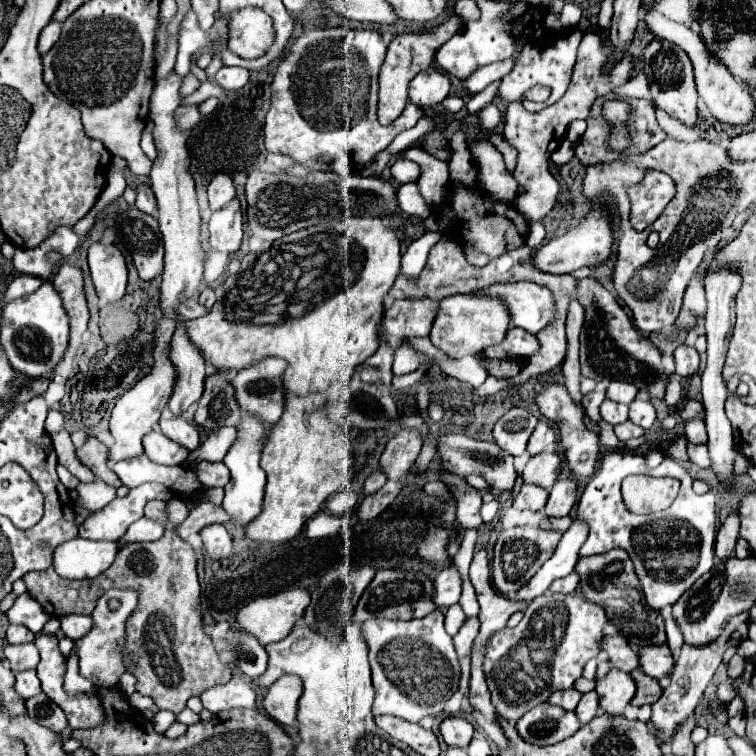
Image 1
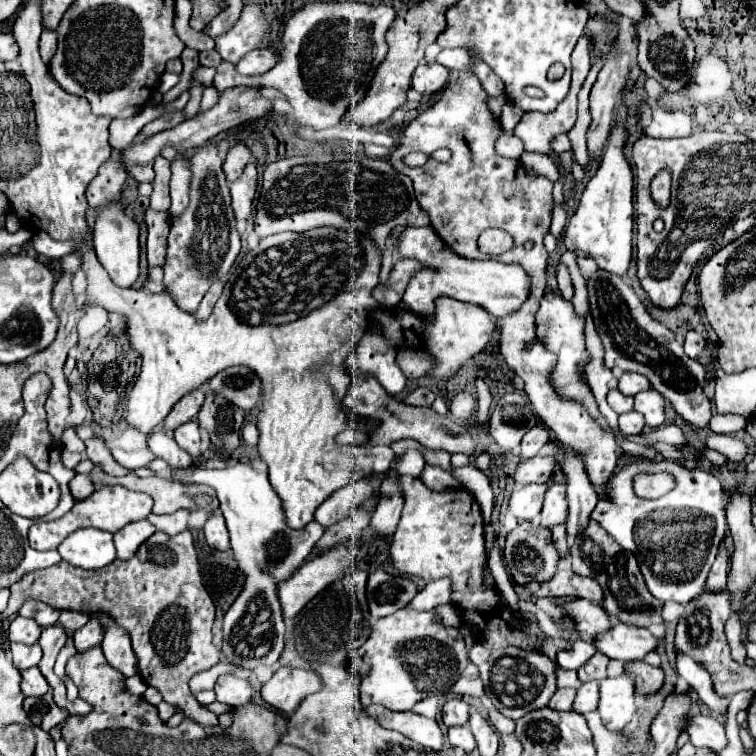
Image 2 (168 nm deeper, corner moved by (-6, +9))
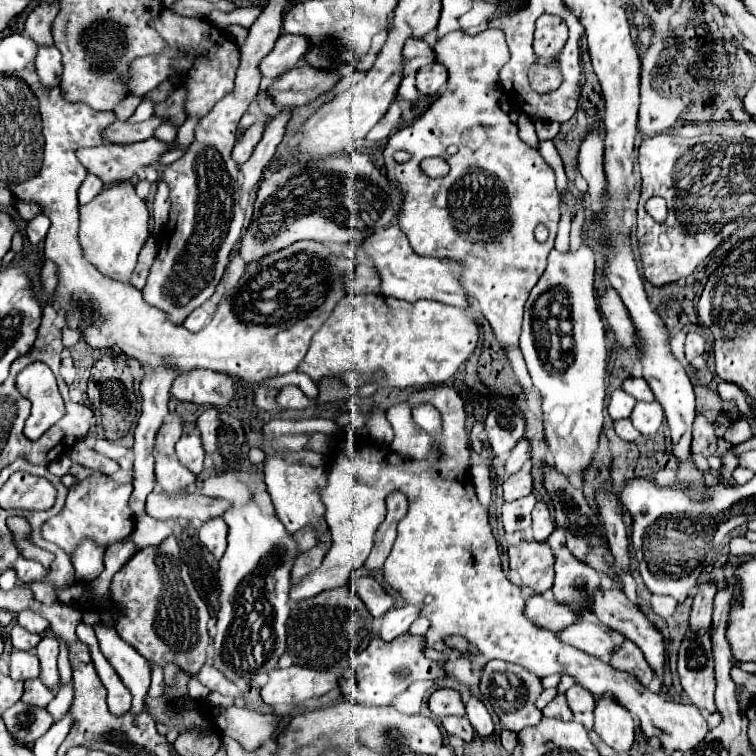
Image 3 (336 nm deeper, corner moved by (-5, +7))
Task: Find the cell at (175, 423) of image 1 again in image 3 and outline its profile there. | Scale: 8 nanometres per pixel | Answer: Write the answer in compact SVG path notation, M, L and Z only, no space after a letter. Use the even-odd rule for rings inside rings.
M184 434L178 444L176 444L176 458L182 462L182 466L186 466L188 470L192 470L192 474L200 474L202 464L204 464L204 448L202 448L202 440L200 436L194 434Z

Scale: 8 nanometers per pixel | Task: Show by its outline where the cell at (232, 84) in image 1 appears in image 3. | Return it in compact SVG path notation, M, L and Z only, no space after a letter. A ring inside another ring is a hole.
M282 34L274 50L260 64L262 76L269 81L275 80L286 70L298 66L302 62L304 52L306 52L306 38L296 34Z

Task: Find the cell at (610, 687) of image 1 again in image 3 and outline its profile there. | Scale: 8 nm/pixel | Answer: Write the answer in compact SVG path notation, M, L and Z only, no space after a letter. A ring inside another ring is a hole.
M604 696L596 702L594 730L616 752L630 752L634 746L634 720L616 700Z

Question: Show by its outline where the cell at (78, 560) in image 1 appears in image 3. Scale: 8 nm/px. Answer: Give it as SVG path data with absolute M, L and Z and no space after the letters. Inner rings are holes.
M82 540L72 558L74 558L72 564L76 570L76 580L90 582L104 570L104 548L96 546L92 540Z

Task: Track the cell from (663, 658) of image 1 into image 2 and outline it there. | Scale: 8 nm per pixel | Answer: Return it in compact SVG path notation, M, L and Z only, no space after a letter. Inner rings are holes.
M615 624L605 634L597 636L595 648L607 654L609 658L633 662L643 660L649 652L655 652L659 640L647 628L633 628L627 624Z

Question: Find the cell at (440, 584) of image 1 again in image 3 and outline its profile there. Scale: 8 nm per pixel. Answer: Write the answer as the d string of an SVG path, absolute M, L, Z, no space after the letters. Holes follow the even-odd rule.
M398 606L388 610L388 614L384 614L382 620L378 622L378 636L384 642L392 642L394 638L408 630L408 626L418 618L418 612L420 612L418 606Z

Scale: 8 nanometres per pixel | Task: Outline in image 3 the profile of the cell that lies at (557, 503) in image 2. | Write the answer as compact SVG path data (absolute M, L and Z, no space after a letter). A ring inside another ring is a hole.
M538 500L536 506L534 506L532 530L534 530L534 540L538 540L538 542L546 542L546 538L554 530L554 520L552 520L552 516L548 512L548 506L542 500Z

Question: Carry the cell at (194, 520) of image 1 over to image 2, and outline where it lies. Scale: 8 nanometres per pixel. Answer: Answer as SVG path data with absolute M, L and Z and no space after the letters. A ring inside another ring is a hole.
M179 510L179 512L169 514L169 516L155 516L155 514L151 514L149 520L151 520L151 524L153 524L157 530L167 532L169 536L173 536L173 534L183 532L183 530L189 528L189 526L187 526L189 514L191 514L189 510Z

